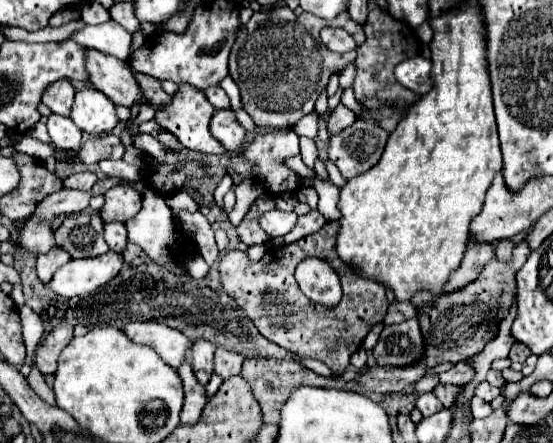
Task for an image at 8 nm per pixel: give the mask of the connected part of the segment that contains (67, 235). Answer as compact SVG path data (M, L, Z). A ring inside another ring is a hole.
M98 213L70 215L56 229L56 245L74 259L96 257L108 251L104 241L104 223Z

